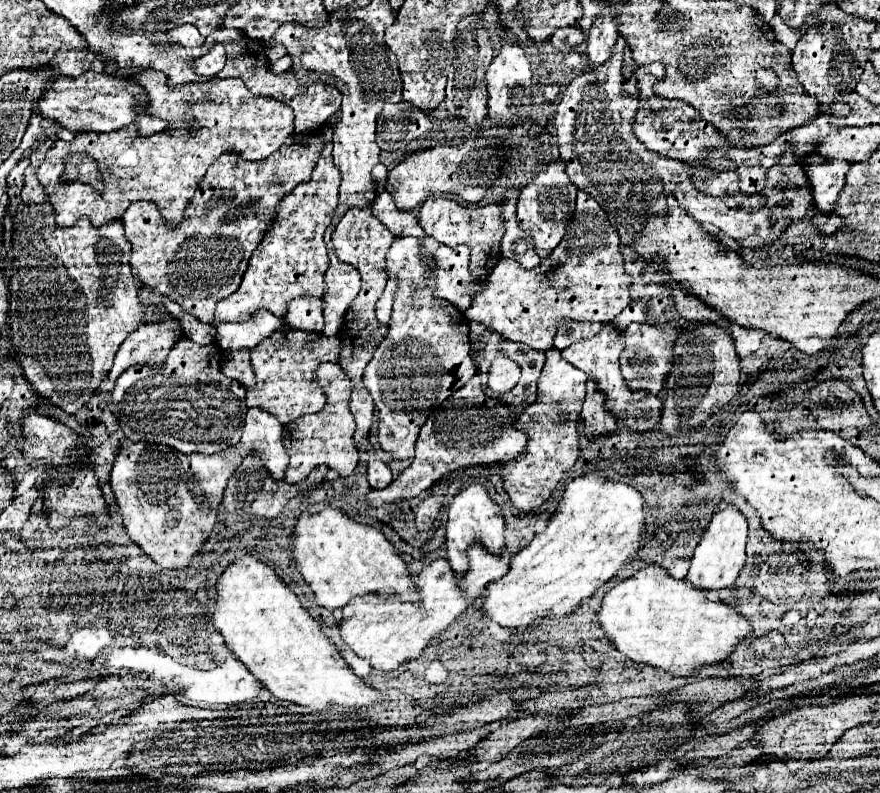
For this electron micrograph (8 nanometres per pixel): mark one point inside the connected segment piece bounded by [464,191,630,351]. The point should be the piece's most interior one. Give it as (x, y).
(583, 279)

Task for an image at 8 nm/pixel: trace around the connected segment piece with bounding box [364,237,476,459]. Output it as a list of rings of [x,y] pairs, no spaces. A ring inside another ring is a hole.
[[[396,237],[392,247],[388,249],[388,277],[398,277],[400,285],[394,297],[390,333],[376,349],[368,369],[364,369],[364,385],[368,387],[378,415],[378,437],[382,449],[390,451],[394,459],[414,457],[414,443],[418,439],[420,427],[426,417],[438,407],[444,399],[448,399],[456,389],[460,389],[476,371],[472,357],[468,353],[468,319],[448,301],[436,299],[430,291],[432,281],[426,281],[424,263],[420,253],[420,241],[416,237]]]

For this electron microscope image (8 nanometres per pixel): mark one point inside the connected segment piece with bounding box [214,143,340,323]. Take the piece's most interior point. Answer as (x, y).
(290, 262)

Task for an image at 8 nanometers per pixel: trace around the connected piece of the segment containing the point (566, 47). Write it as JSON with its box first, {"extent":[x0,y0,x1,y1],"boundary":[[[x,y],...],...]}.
{"extent":[550,27,584,53],"boundary":[[[566,27],[566,29],[556,31],[550,41],[558,51],[570,53],[570,51],[578,51],[580,49],[580,45],[584,41],[584,33],[582,33],[580,27]]]}

